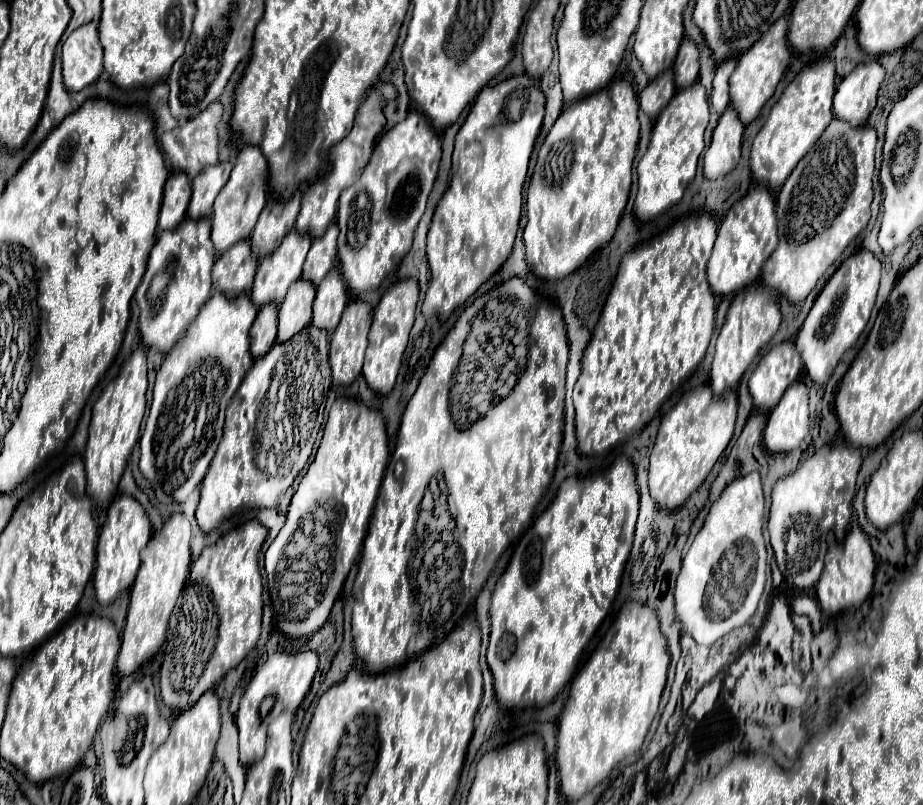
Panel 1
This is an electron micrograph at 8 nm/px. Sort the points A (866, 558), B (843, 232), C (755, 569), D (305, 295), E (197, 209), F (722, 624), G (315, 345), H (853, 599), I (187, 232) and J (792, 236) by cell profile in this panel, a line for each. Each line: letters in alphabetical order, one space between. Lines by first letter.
A H
B J
C F
D
E
G
I

